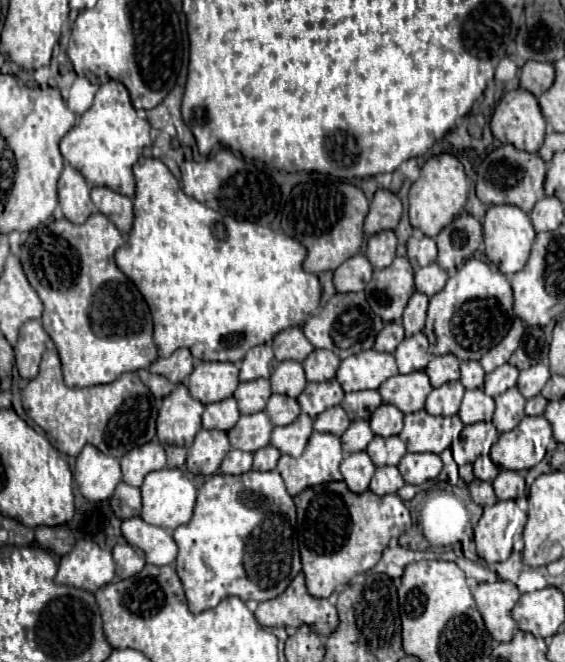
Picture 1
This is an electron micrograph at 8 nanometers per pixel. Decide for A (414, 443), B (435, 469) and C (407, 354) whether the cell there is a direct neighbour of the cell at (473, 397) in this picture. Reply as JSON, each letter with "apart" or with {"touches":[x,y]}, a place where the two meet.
{"A":{"touches":[460,419]},"B":"apart","C":"apart"}

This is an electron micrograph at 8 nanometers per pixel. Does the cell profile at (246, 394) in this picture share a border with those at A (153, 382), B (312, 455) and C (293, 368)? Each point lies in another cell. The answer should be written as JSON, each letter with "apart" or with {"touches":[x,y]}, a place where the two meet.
{"A":"apart","B":"apart","C":{"touches":[270,385]}}

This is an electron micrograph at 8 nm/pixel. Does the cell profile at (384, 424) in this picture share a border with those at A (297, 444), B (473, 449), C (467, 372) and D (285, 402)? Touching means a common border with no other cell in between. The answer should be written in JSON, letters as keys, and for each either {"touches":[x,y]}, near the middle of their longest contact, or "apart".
{"A":"apart","B":"apart","C":"apart","D":"apart"}

